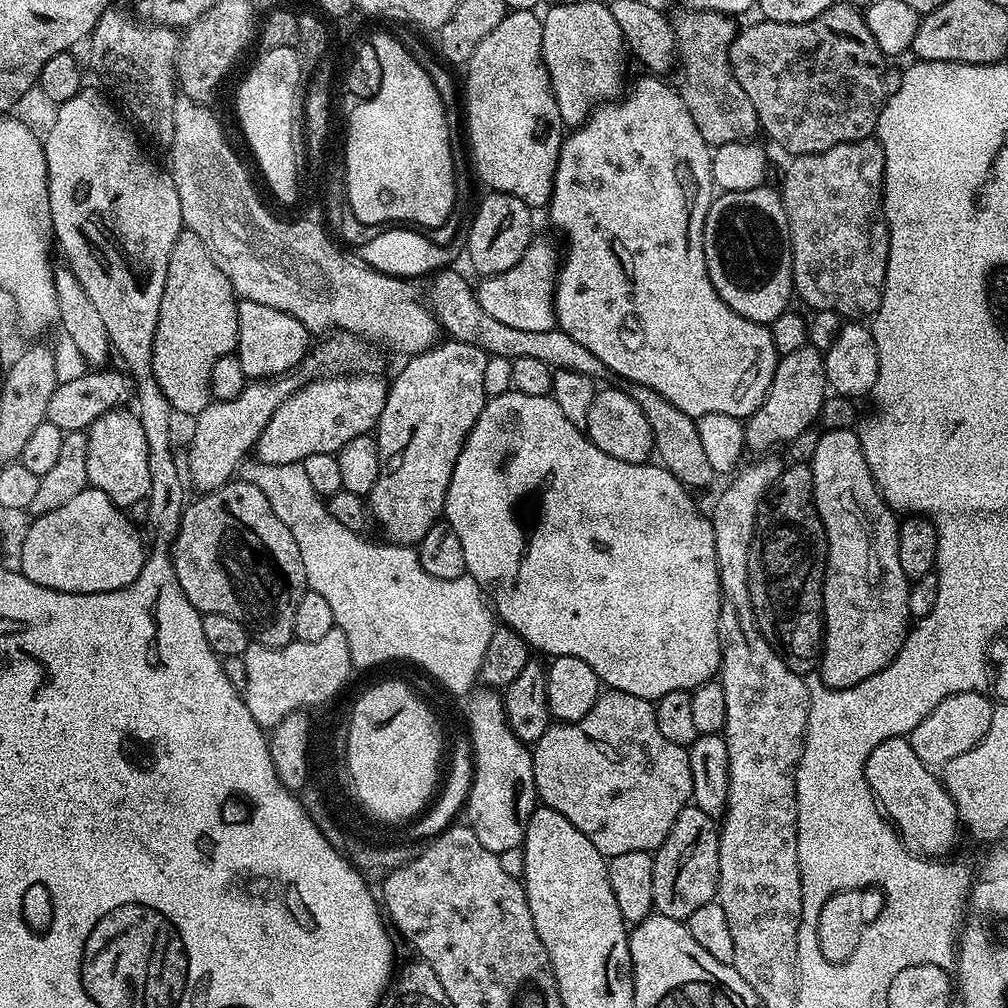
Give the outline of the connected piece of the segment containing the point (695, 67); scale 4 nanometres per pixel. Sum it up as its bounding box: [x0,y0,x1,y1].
[674,10,760,146]

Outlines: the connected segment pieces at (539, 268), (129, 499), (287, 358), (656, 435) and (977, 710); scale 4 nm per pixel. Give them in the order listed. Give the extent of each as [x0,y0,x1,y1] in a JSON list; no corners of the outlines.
[[474,238,558,330],[86,407,150,509],[235,300,310,381],[627,384,714,490],[908,692,993,768]]

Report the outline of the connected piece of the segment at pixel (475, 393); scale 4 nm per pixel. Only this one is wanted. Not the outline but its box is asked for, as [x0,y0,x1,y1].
[366,338,488,545]

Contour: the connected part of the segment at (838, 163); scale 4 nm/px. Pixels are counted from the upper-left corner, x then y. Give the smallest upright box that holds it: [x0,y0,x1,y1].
[784,138,888,318]

